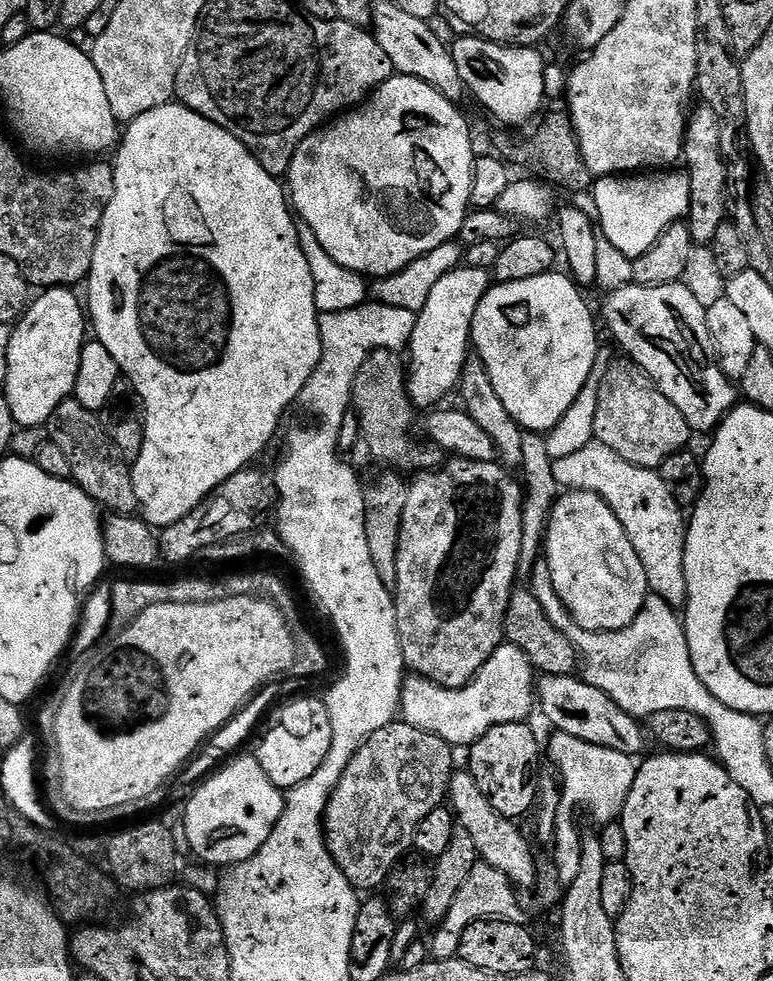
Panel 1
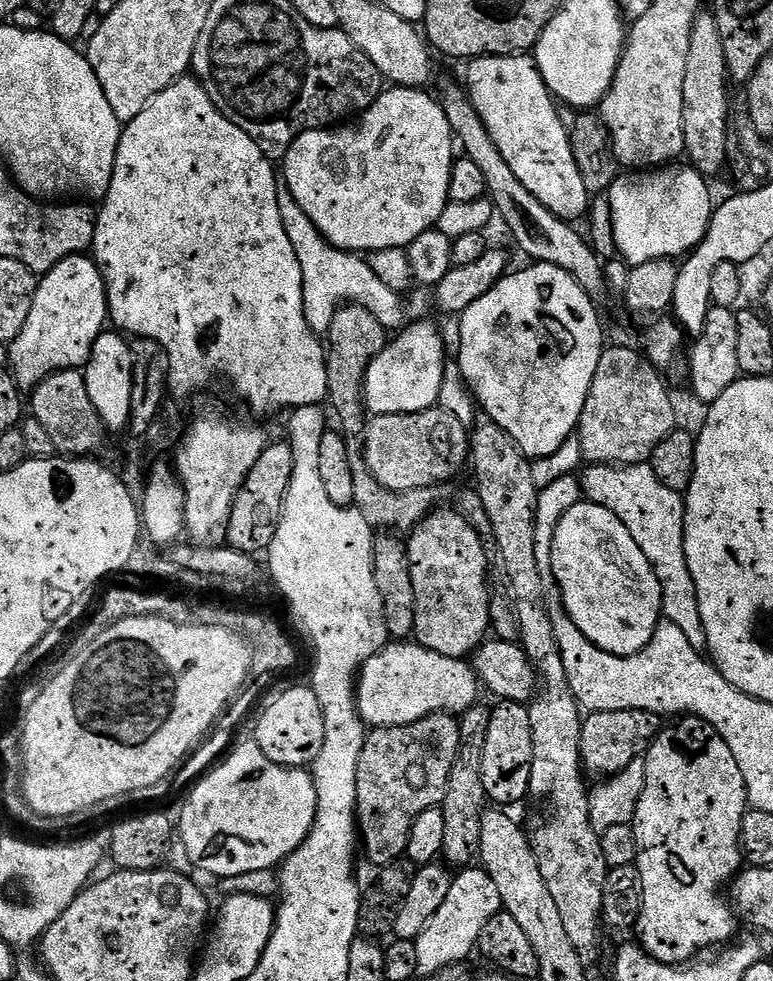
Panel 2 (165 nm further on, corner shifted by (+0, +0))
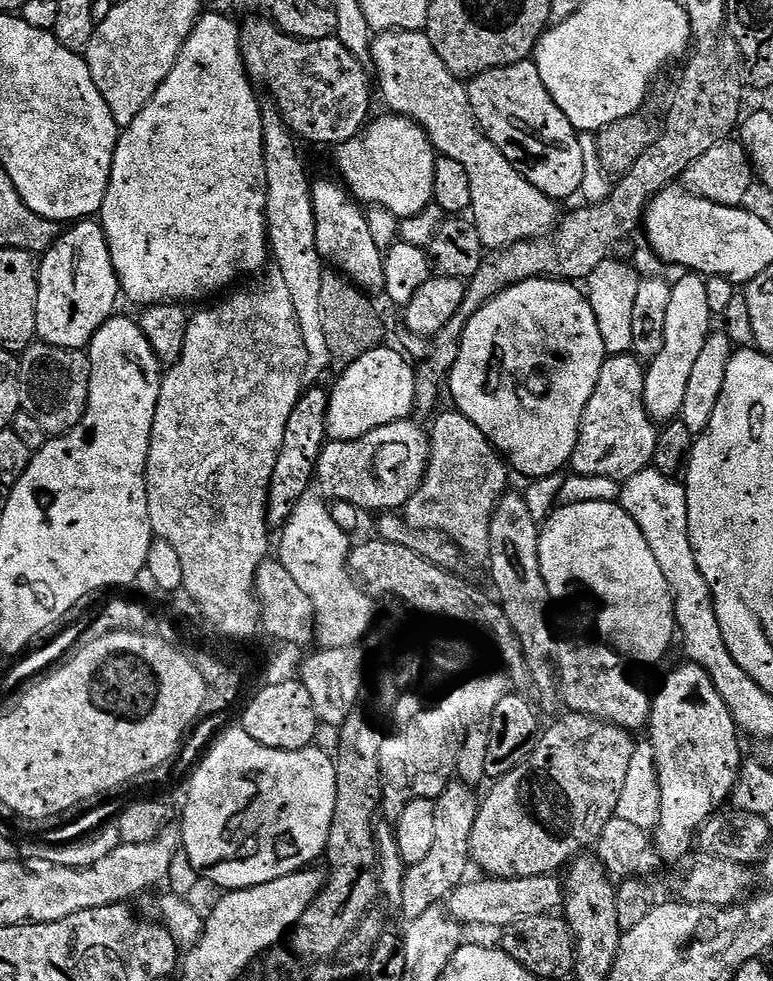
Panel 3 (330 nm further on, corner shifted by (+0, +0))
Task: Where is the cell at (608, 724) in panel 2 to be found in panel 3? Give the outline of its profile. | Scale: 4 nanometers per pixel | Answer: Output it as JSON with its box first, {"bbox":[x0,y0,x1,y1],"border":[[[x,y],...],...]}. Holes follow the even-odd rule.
{"bbox":[472,711,637,880],"border":[[[565,711],[561,720],[556,720],[552,725],[543,729],[540,741],[536,743],[535,750],[510,774],[499,777],[496,784],[488,793],[483,793],[478,810],[478,818],[474,822],[474,834],[472,835],[472,864],[480,867],[485,877],[495,878],[497,880],[517,880],[518,878],[534,878],[535,876],[550,876],[559,873],[565,866],[571,865],[577,856],[587,853],[598,842],[602,834],[602,829],[606,822],[610,822],[616,814],[618,798],[622,794],[622,785],[626,782],[626,774],[630,770],[630,758],[634,758],[634,750],[637,741],[633,733],[627,732],[624,728],[619,728],[613,724],[606,723],[605,720],[596,720],[586,714]]]}

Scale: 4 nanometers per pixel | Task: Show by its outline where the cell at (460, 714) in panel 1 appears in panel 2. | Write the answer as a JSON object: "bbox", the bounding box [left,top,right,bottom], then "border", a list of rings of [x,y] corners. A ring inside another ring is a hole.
{"bbox":[356,642,477,728],"border":[[[389,642],[361,668],[356,686],[356,707],[365,725],[393,728],[418,722],[433,712],[463,714],[477,703],[476,670],[467,659],[446,658],[415,642]]]}

